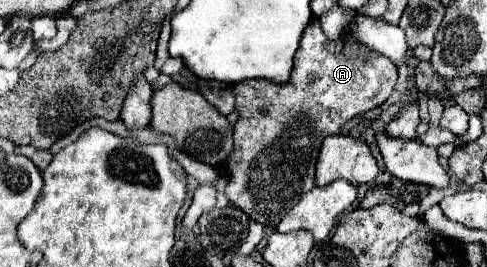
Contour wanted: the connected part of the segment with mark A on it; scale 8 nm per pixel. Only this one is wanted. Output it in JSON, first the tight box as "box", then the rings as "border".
{"box":[226,19,398,227],"border":[[[312,19],[304,29],[298,53],[294,55],[294,69],[286,85],[274,85],[266,79],[248,79],[234,85],[234,113],[238,113],[238,121],[234,125],[234,151],[226,161],[228,201],[242,209],[252,221],[276,227],[300,197],[314,189],[314,165],[324,137],[338,133],[348,119],[380,107],[390,97],[396,79],[398,67],[390,59],[360,45],[350,33],[346,33],[346,39],[328,39],[320,21]]]}

